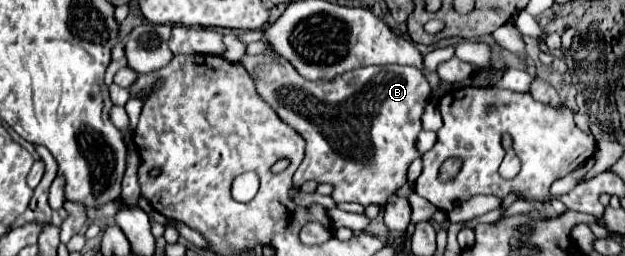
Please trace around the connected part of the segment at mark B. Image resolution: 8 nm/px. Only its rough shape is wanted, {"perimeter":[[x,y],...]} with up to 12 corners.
{"perimeter":[[244,55],[258,95],[306,139],[296,187],[386,205],[432,99],[416,69],[308,81]]}

